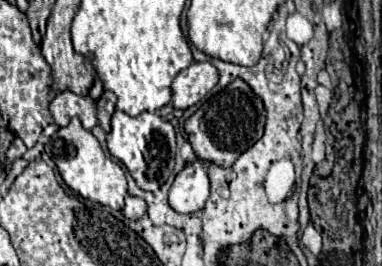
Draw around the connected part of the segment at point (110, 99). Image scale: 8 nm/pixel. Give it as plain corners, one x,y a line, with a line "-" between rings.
104,91
104,95
98,101
98,123
108,133
110,131
110,119
116,109
116,95
112,91

